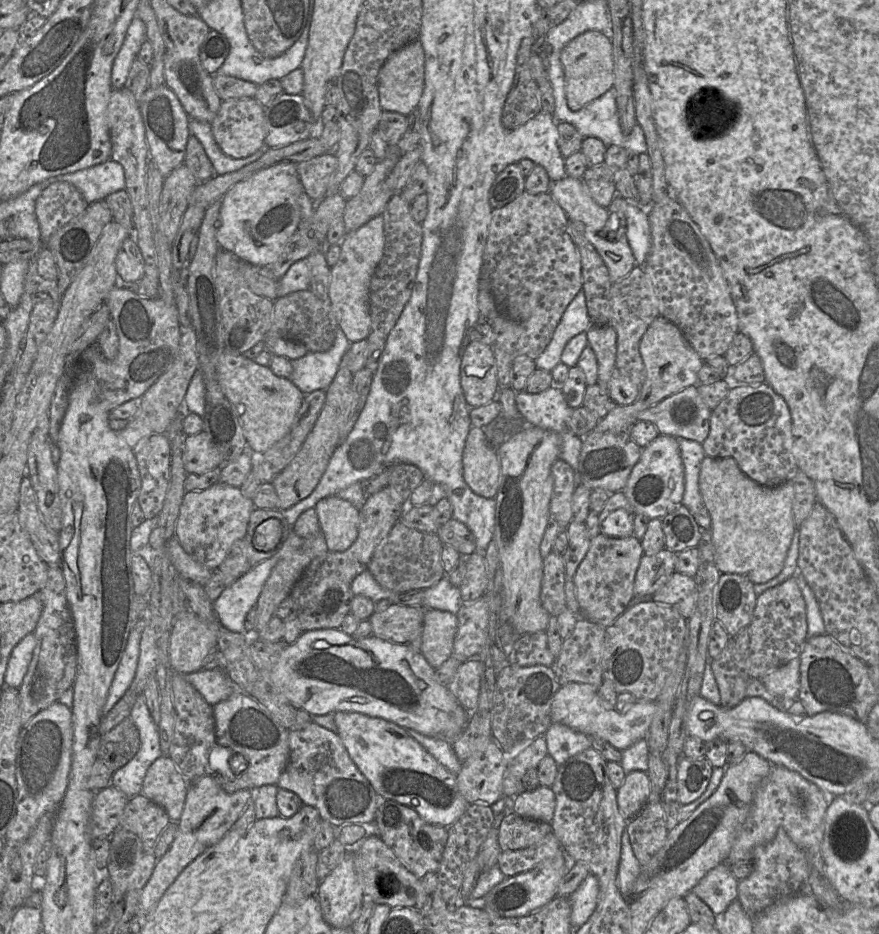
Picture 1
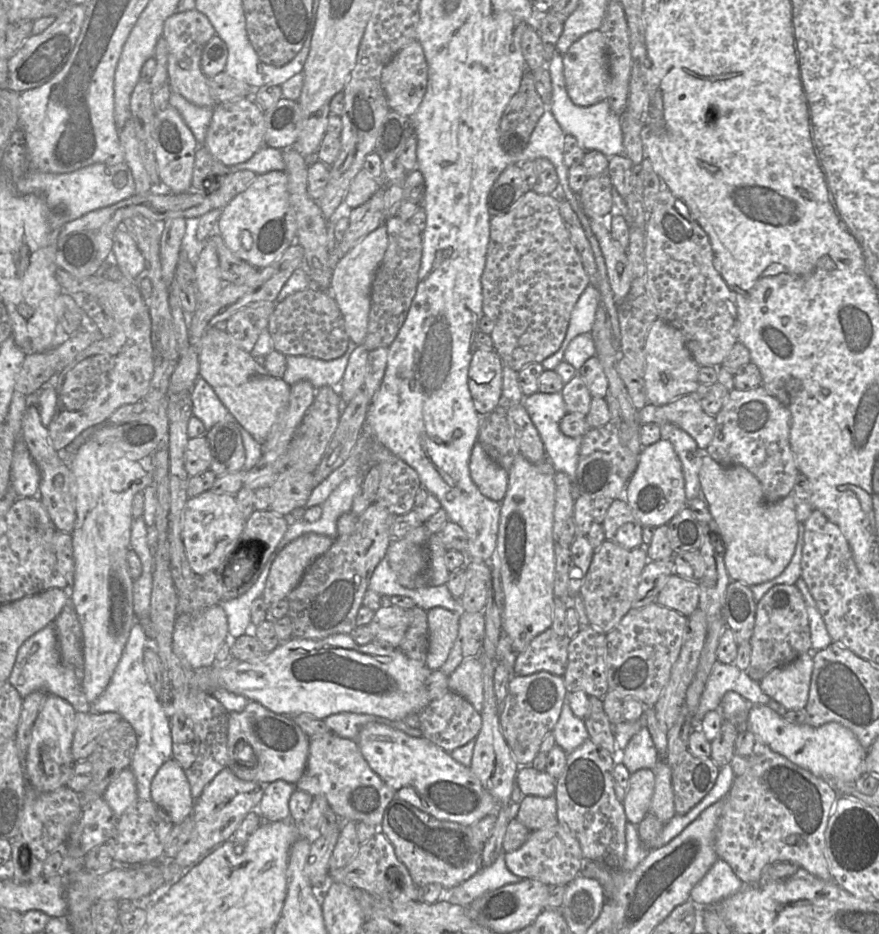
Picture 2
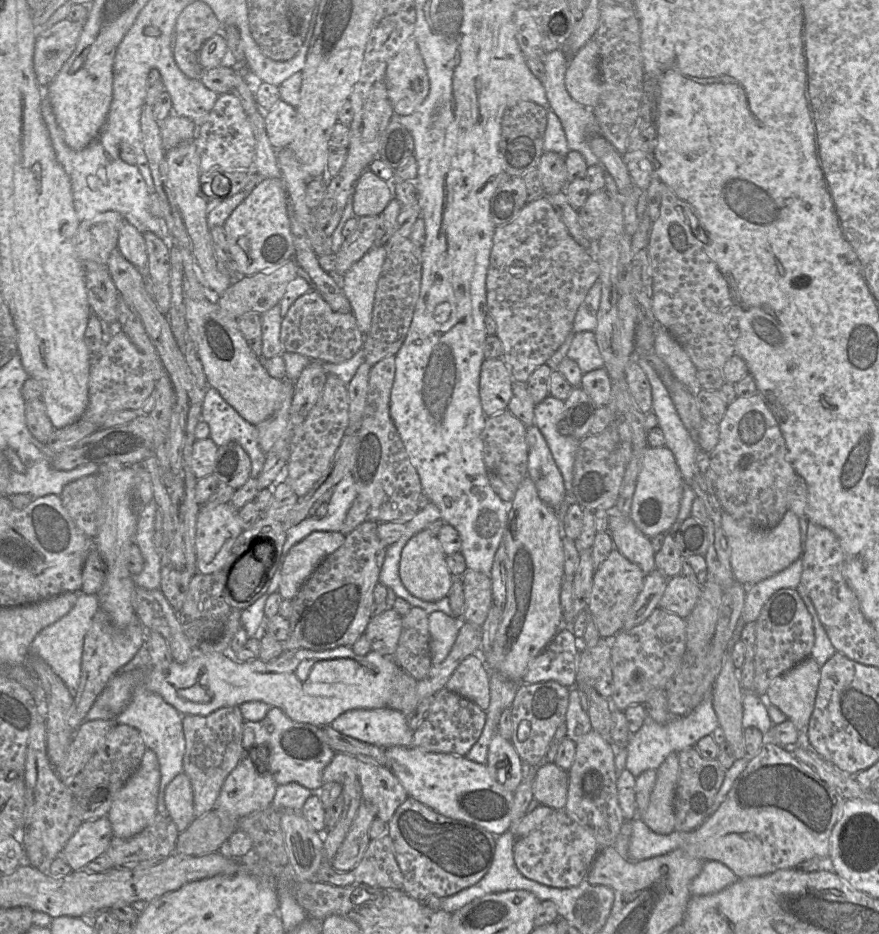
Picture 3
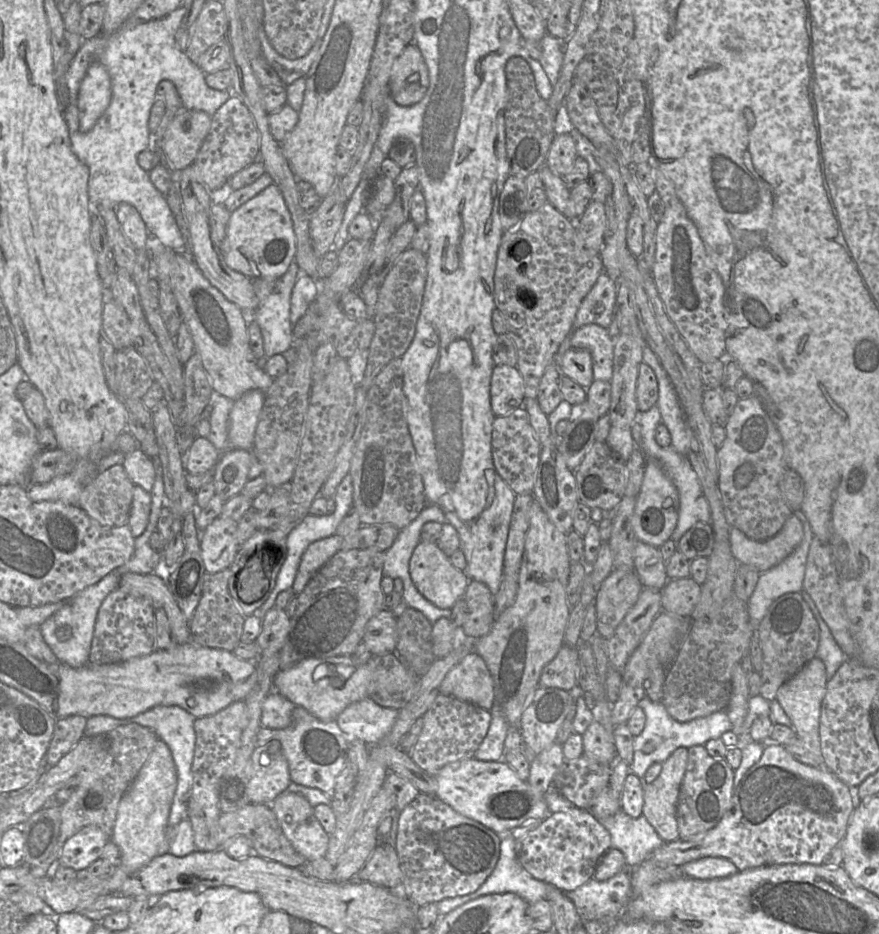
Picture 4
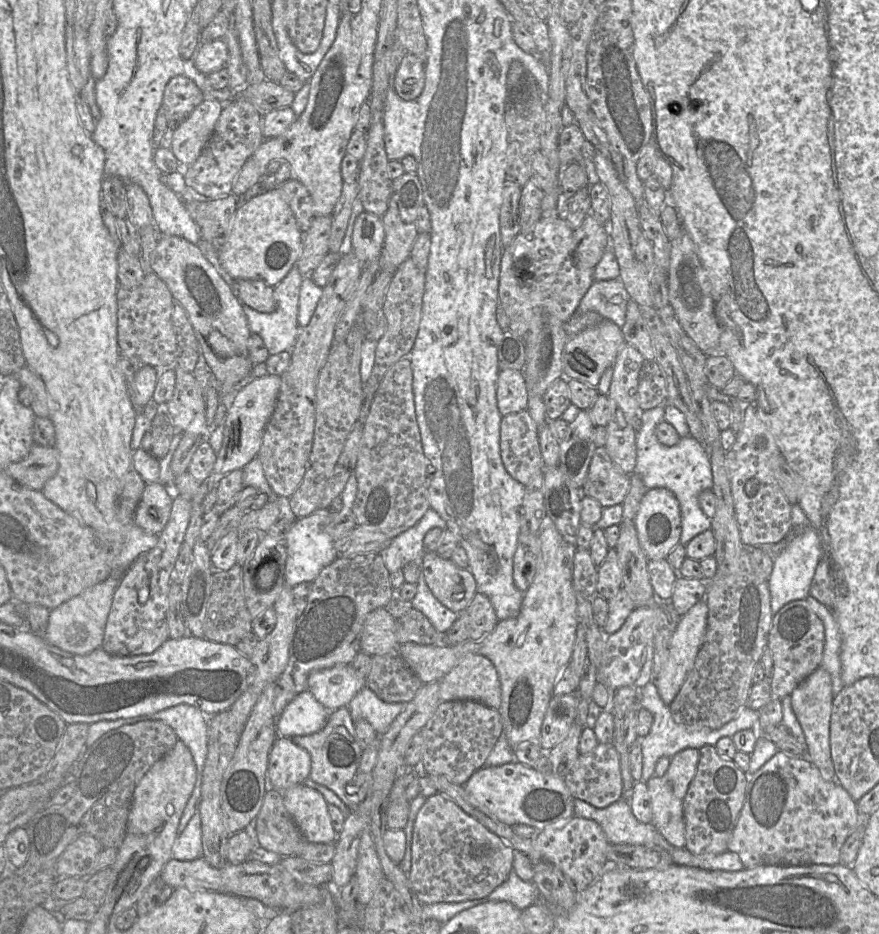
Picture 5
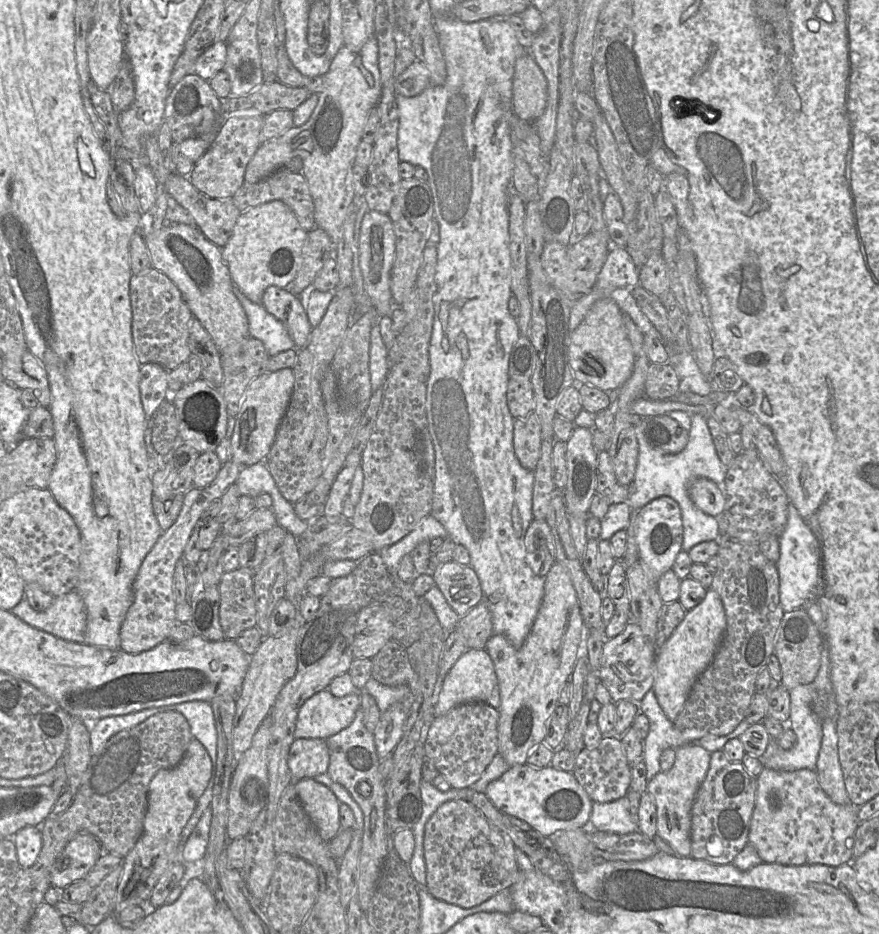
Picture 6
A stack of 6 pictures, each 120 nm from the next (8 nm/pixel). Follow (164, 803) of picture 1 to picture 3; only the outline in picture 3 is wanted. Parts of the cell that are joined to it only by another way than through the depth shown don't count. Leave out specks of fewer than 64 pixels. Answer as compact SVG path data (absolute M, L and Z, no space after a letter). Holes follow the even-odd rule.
M183 771L173 778L164 792L168 817L183 832L194 819L194 795L191 782Z

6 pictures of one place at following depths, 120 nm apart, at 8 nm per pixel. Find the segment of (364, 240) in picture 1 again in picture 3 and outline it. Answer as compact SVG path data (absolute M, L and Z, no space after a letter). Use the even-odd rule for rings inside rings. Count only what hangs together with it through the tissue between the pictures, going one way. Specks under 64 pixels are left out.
M385 245L371 248L341 277L341 288L350 302L359 330L366 335L371 327L377 282L387 254Z

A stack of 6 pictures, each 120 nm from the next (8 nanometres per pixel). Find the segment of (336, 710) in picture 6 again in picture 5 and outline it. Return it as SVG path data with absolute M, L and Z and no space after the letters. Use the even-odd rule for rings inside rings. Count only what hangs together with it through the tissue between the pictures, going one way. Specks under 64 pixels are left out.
M306 690L298 694L278 717L277 735L293 737L316 733L326 724L329 712Z

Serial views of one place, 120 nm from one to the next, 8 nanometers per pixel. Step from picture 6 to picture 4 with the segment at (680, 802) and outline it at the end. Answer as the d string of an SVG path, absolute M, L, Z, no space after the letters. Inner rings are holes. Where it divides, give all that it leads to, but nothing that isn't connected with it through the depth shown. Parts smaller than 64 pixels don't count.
M679 747L662 763L662 770L651 783L644 785L644 803L642 816L656 830L665 843L679 838L677 823L677 803L679 789L683 780L688 760L688 748Z

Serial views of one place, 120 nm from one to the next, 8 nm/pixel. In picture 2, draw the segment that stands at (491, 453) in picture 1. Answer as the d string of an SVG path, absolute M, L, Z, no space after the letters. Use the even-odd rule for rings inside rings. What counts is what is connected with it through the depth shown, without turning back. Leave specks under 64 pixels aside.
M478 441L472 448L469 471L481 494L502 502L508 487L508 471L493 461Z

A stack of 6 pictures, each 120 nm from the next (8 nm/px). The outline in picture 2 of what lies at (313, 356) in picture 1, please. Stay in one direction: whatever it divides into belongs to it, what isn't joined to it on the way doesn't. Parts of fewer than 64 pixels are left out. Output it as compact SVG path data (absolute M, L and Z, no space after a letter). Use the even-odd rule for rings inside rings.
M351 339L345 354L334 360L322 360L311 356L287 356L287 370L282 378L289 385L307 380L318 390L324 386L339 387L348 360L358 345Z

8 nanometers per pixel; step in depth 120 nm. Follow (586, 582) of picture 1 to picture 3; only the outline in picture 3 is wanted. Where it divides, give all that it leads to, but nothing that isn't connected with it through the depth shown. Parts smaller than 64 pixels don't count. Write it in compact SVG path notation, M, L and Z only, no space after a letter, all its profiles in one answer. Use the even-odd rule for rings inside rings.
M614 548L594 572L587 610L591 613L602 638L612 640L622 630L624 620L643 587L641 568Z

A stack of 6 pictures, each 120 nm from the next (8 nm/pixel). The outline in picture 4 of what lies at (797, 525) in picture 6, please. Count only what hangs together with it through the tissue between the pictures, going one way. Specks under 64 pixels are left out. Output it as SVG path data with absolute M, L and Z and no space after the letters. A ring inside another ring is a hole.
M803 510L793 511L803 526L800 545L779 565L760 573L759 580L747 602L749 622L756 630L771 604L787 593L801 593L806 570L806 562L814 537L810 522Z

